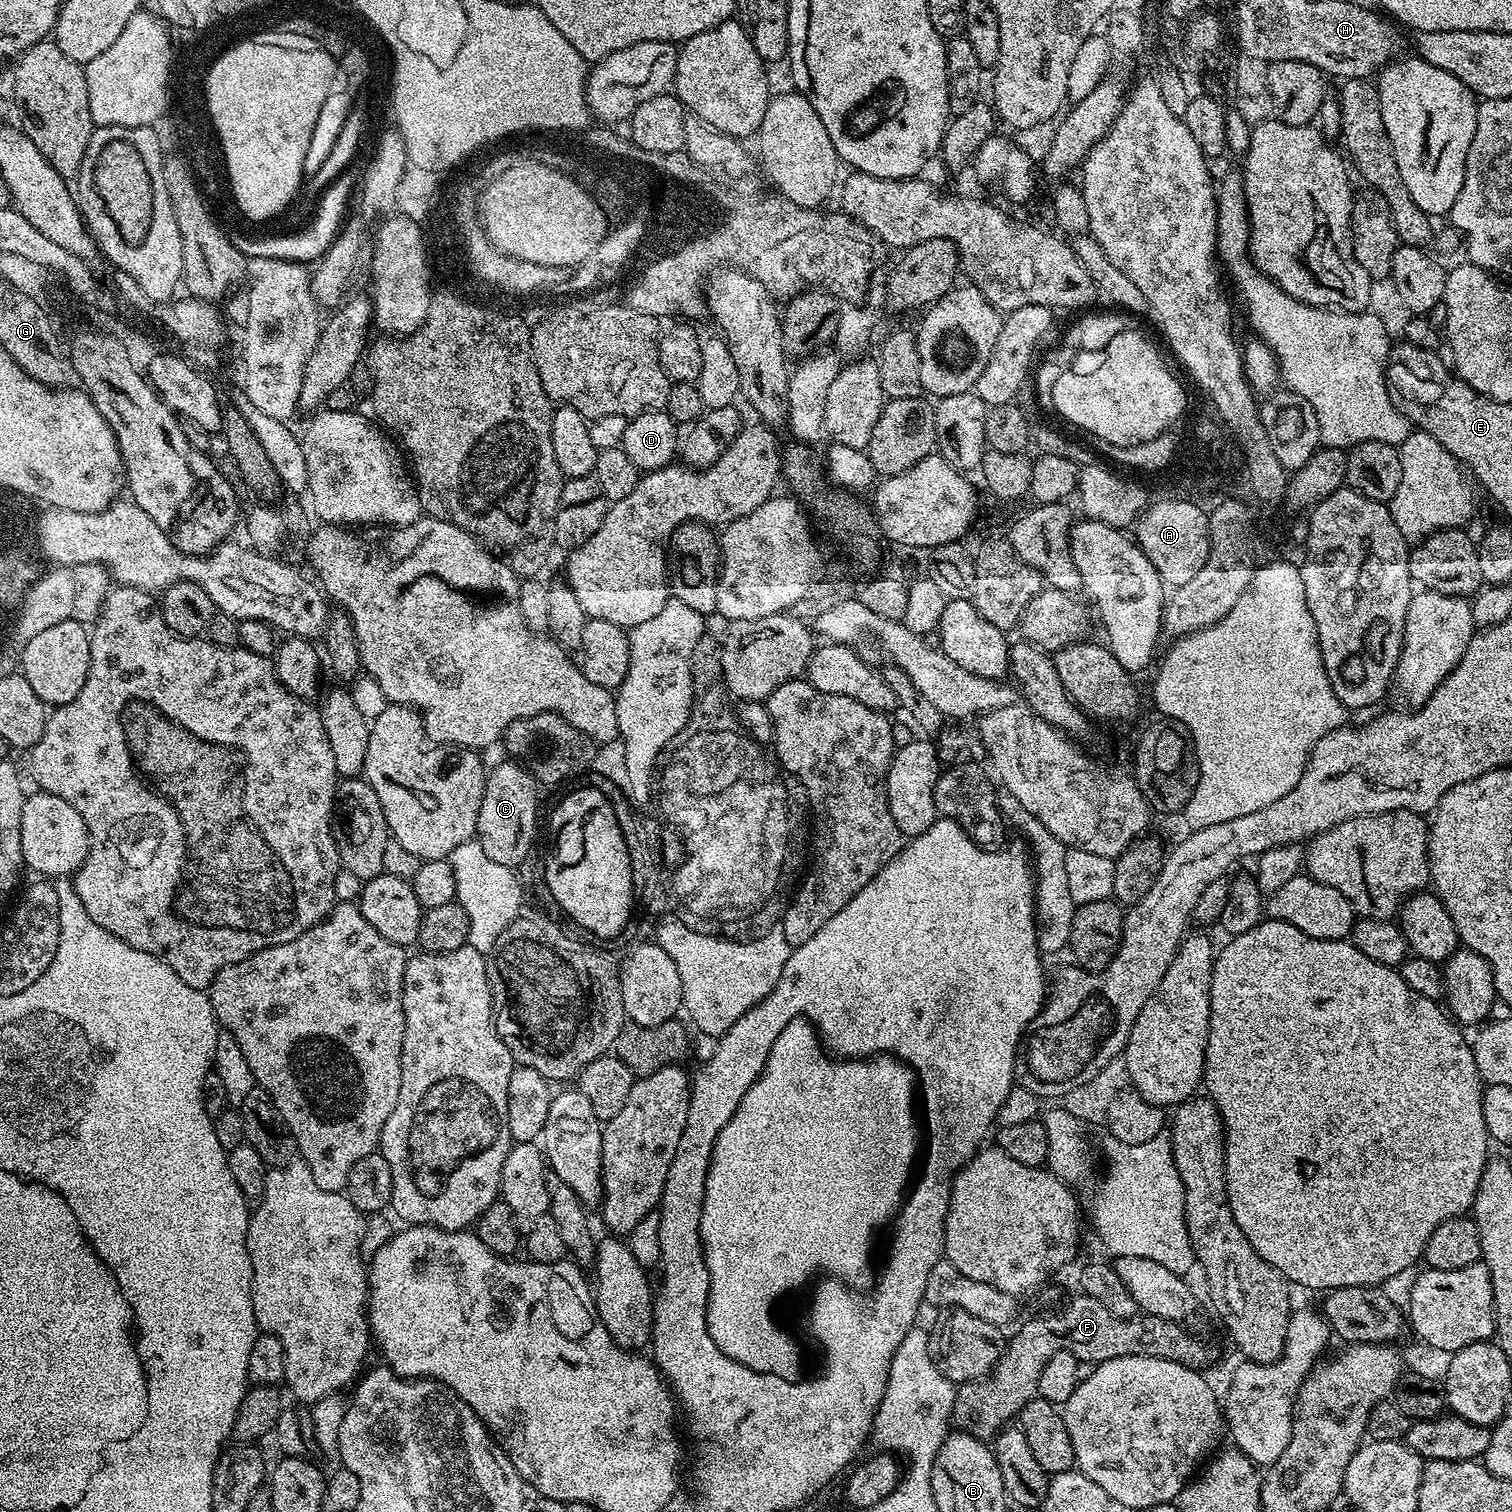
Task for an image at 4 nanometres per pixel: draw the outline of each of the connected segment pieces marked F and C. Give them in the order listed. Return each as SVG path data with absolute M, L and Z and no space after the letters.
M1076 1294L1069 1304L1062 1305L1057 1312L1052 1312L1049 1316L1036 1316L1033 1320L1026 1321L1013 1334L1012 1340L1010 1336L1006 1347L1001 1351L999 1362L992 1367L991 1372L983 1380L969 1380L967 1384L957 1387L951 1423L959 1431L970 1434L974 1438L985 1442L991 1441L999 1434L1001 1428L1019 1417L1020 1405L1037 1395L1036 1387L1038 1378L1042 1374L1042 1366L1046 1366L1046 1362L1050 1362L1050 1358L1054 1358L1054 1354L1059 1352L1074 1354L1076 1360L1088 1366L1095 1366L1114 1358L1149 1356L1150 1358L1166 1358L1170 1362L1185 1364L1188 1368L1203 1369L1203 1364L1211 1358L1212 1352L1198 1337L1191 1336L1187 1330L1187 1327L1174 1321L1145 1314L1118 1318L1114 1314L1110 1314L1110 1310L1106 1310L1106 1306L1102 1306L1102 1302L1083 1294Z
M519 762L500 764L487 773L482 794L482 806L478 810L475 839L479 840L482 850L493 862L502 862L502 866L516 870L532 852L532 843L536 840L536 788L537 781L525 765Z

